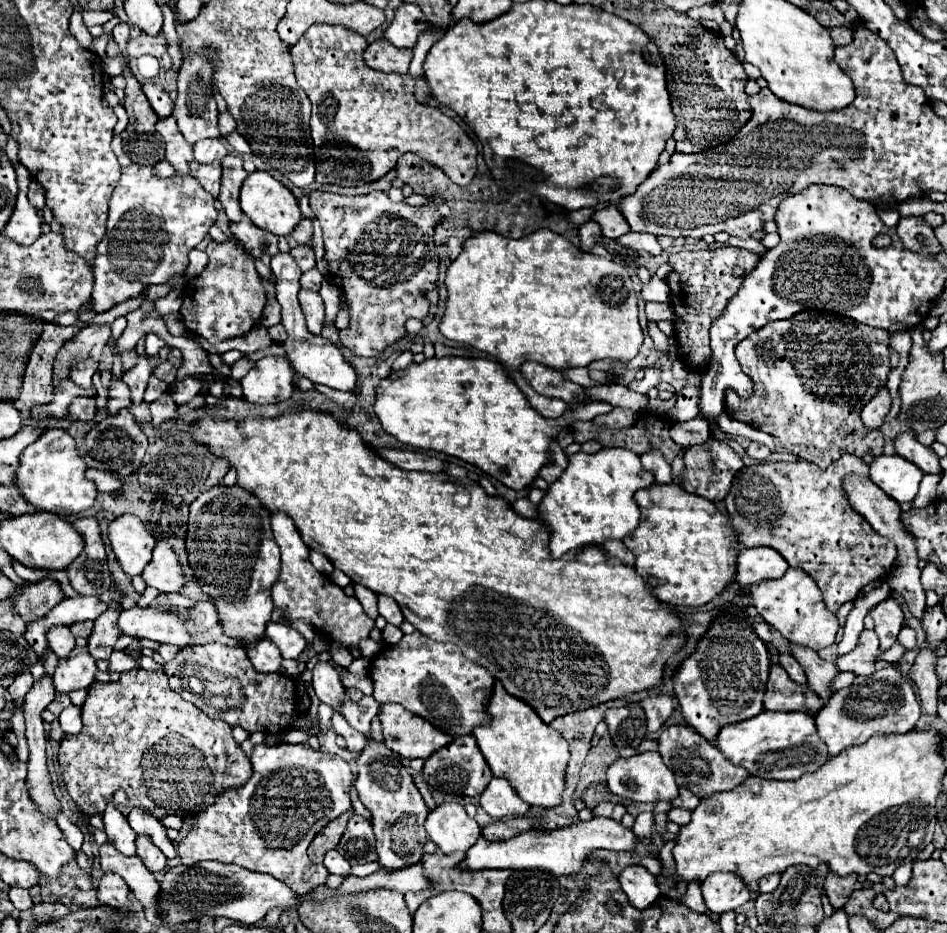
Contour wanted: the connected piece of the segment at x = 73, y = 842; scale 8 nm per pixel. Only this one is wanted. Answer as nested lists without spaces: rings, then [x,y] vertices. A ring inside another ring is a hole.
[[[59,813],[59,815],[55,817],[55,821],[57,821],[59,829],[65,833],[67,843],[69,843],[75,851],[81,851],[81,845],[83,845],[83,833],[79,831],[79,827],[73,825],[73,823],[63,815],[63,813]]]

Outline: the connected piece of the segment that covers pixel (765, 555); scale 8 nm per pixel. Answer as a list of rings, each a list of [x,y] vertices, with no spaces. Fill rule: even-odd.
[[[753,547],[753,549],[741,549],[737,557],[737,575],[735,581],[747,595],[747,589],[751,585],[757,585],[765,579],[779,579],[789,569],[787,561],[781,559],[781,555],[769,547]]]

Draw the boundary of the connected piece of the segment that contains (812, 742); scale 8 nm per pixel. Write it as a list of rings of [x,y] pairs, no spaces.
[[[763,711],[753,719],[727,725],[721,729],[715,745],[721,753],[727,755],[735,765],[741,765],[749,775],[763,779],[799,779],[805,773],[817,771],[827,759],[827,747],[817,735],[815,717],[805,715],[803,711],[793,713],[771,713]]]

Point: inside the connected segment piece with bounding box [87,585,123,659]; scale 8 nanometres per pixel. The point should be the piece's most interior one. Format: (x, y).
(106, 632)

